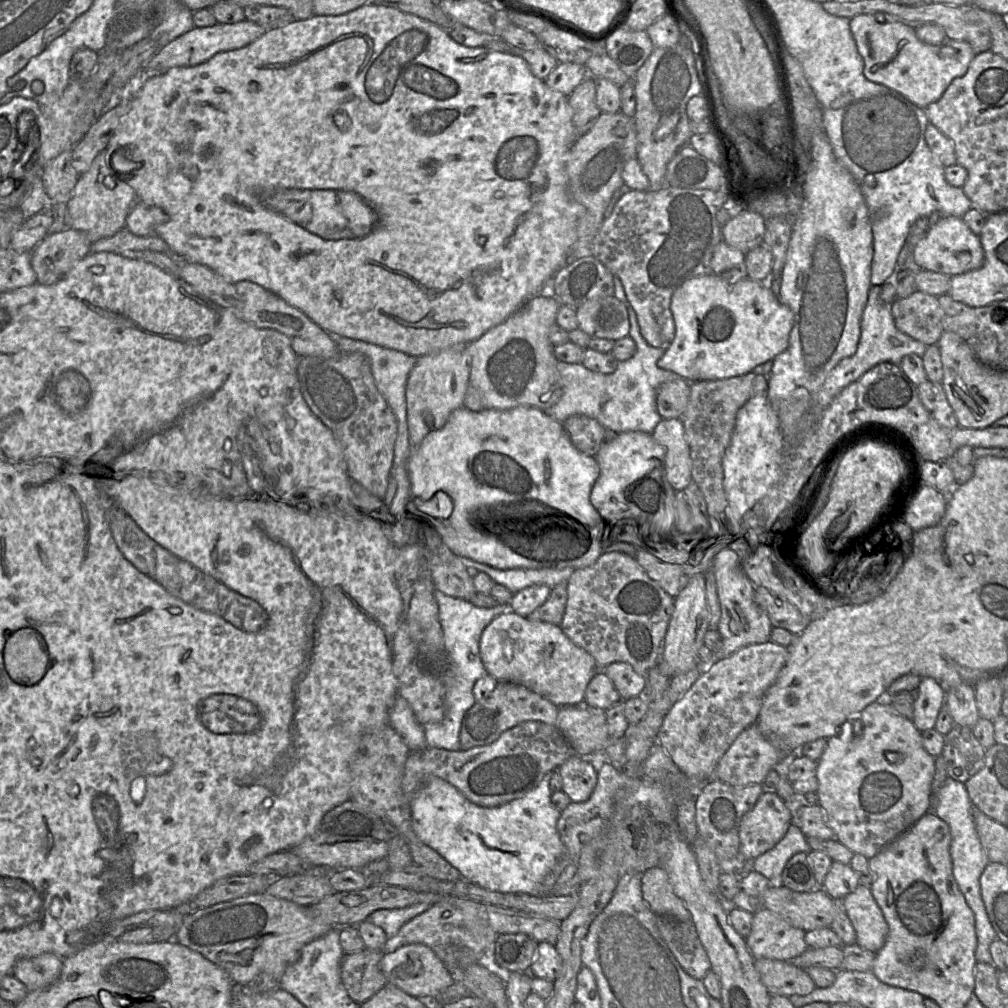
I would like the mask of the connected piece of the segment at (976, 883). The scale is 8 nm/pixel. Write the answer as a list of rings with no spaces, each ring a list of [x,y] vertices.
[[[948,778],[934,796],[931,786],[931,811],[949,826],[951,833],[950,855],[953,875],[960,891],[965,897],[967,905],[974,913],[975,933],[977,937],[977,947],[975,950],[976,961],[994,964],[990,953],[990,944],[998,936],[989,920],[986,907],[982,900],[980,887],[980,877],[990,861],[976,830],[972,814],[973,807],[974,805],[969,798],[965,783]]]

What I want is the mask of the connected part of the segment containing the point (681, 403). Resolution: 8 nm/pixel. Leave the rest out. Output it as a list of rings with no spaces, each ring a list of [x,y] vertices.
[[[684,378],[661,384],[656,392],[657,411],[662,419],[681,418],[690,396],[690,382]]]

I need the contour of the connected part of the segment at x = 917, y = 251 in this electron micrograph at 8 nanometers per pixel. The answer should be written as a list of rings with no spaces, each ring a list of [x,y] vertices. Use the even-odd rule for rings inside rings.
[[[944,215],[928,228],[911,252],[911,263],[920,269],[954,276],[978,269],[985,262],[979,235],[976,235],[961,217]]]

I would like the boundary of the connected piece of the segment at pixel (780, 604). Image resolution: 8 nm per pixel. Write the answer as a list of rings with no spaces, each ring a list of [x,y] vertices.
[[[753,590],[753,599],[765,611],[773,627],[786,629],[793,635],[802,633],[811,622],[792,605],[766,591]]]

